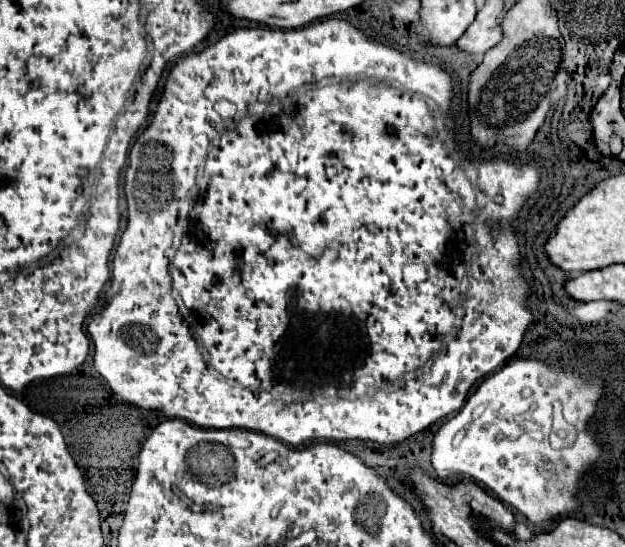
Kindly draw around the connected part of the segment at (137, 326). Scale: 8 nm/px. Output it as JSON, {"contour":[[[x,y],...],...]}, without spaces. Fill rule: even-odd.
{"contour":[[[324,19],[324,21],[316,21],[316,23],[310,23],[310,25],[306,25],[306,27],[300,27],[300,29],[274,29],[274,27],[254,27],[254,29],[236,29],[236,31],[232,31],[232,33],[228,33],[228,35],[226,35],[226,37],[222,37],[222,39],[220,39],[220,41],[218,41],[218,43],[214,43],[214,45],[210,45],[210,47],[206,47],[206,49],[204,49],[204,51],[200,51],[200,53],[192,53],[192,55],[186,55],[186,57],[184,57],[184,59],[180,59],[180,61],[178,61],[178,63],[176,63],[176,65],[174,65],[174,69],[172,69],[172,71],[170,71],[170,75],[168,75],[168,81],[166,81],[166,89],[164,89],[164,95],[162,95],[162,99],[160,99],[160,101],[158,101],[158,107],[156,107],[156,115],[154,115],[154,117],[152,117],[152,123],[150,123],[150,125],[148,125],[148,127],[146,127],[146,129],[144,129],[144,131],[142,131],[142,133],[140,133],[140,135],[138,135],[138,137],[136,137],[136,141],[134,141],[134,145],[132,145],[132,151],[130,151],[130,165],[128,165],[128,169],[126,169],[126,173],[124,173],[124,191],[126,191],[126,199],[128,199],[128,227],[126,227],[126,231],[124,231],[124,233],[122,233],[122,237],[120,237],[120,243],[118,243],[118,247],[116,247],[116,255],[114,255],[114,261],[112,261],[112,283],[110,283],[110,289],[108,289],[108,291],[106,291],[106,299],[104,299],[104,305],[102,305],[102,309],[98,309],[98,313],[96,313],[96,315],[94,315],[94,317],[92,317],[92,319],[90,319],[90,323],[88,323],[88,333],[90,333],[90,335],[92,335],[92,341],[94,341],[94,345],[96,345],[96,353],[94,353],[94,367],[96,367],[96,371],[98,371],[98,373],[100,373],[100,375],[102,375],[102,379],[104,379],[104,381],[106,381],[106,383],[108,383],[108,385],[110,385],[110,389],[112,389],[112,391],[114,391],[114,394],[115,394],[115,395],[118,395],[118,397],[120,397],[120,399],[124,399],[124,401],[126,401],[126,403],[128,403],[128,405],[134,405],[134,407],[140,407],[140,409],[148,409],[148,411],[162,411],[162,413],[164,413],[164,415],[166,415],[166,417],[178,417],[178,419],[186,419],[186,421],[188,421],[188,423],[194,423],[194,425],[198,425],[198,427],[204,427],[204,429],[208,429],[208,427],[212,427],[212,429],[232,429],[232,427],[236,427],[236,429],[250,429],[250,431],[258,431],[258,433],[264,433],[264,435],[268,435],[268,437],[274,437],[274,439],[278,439],[278,441],[286,441],[286,443],[290,443],[290,445],[294,445],[294,447],[300,447],[300,445],[302,445],[302,443],[306,443],[306,442],[308,442],[308,441],[311,441],[311,442],[316,442],[316,440],[317,440],[317,442],[333,442],[333,441],[334,441],[334,440],[338,440],[338,441],[348,441],[348,439],[362,439],[362,441],[376,441],[376,443],[382,443],[382,445],[390,445],[390,443],[400,443],[400,441],[404,441],[404,439],[408,439],[408,437],[410,437],[410,435],[416,435],[416,433],[420,433],[420,431],[424,431],[424,429],[428,429],[428,427],[430,427],[430,425],[434,425],[434,423],[436,423],[436,421],[438,421],[438,419],[442,419],[442,417],[446,417],[446,415],[450,415],[450,413],[454,413],[454,411],[458,411],[458,409],[460,409],[460,407],[462,407],[462,405],[464,405],[464,401],[466,401],[466,395],[468,395],[468,391],[470,391],[470,387],[472,387],[472,385],[474,385],[474,383],[476,383],[476,381],[478,381],[478,377],[486,377],[486,375],[488,375],[488,373],[492,373],[492,371],[496,371],[496,369],[498,369],[498,367],[500,367],[500,365],[502,365],[502,363],[504,363],[504,361],[506,361],[506,359],[508,359],[508,357],[512,357],[512,355],[514,355],[514,353],[516,353],[516,349],[518,349],[518,347],[520,347],[520,343],[522,343],[522,339],[524,339],[524,333],[526,333],[526,329],[528,329],[528,327],[530,327],[530,325],[532,325],[532,323],[534,323],[534,315],[532,315],[532,311],[530,311],[530,307],[528,307],[528,301],[530,301],[530,293],[532,293],[532,289],[530,289],[530,285],[528,285],[528,283],[526,283],[526,281],[524,281],[524,277],[522,277],[522,273],[520,273],[520,259],[522,259],[522,253],[520,253],[520,247],[518,247],[518,231],[516,231],[516,227],[514,227],[514,221],[516,221],[516,219],[518,219],[518,213],[520,213],[520,209],[522,209],[522,207],[524,207],[524,205],[526,205],[526,201],[528,201],[528,199],[530,199],[530,195],[534,195],[534,193],[536,193],[536,191],[538,191],[538,185],[540,185],[540,171],[538,171],[538,167],[534,167],[534,165],[532,165],[532,163],[522,163],[522,161],[518,161],[518,159],[492,159],[492,161],[480,161],[480,162],[479,162],[479,163],[474,163],[474,162],[472,162],[472,161],[470,161],[470,160],[469,160],[469,159],[468,159],[468,158],[466,158],[466,157],[465,157],[465,155],[464,155],[464,154],[463,154],[463,152],[462,152],[462,151],[460,151],[460,150],[459,150],[459,148],[458,148],[458,152],[457,152],[457,150],[456,150],[456,144],[455,144],[455,142],[454,142],[454,139],[453,139],[453,135],[452,135],[452,134],[450,134],[450,131],[449,131],[449,130],[450,130],[450,129],[453,129],[453,127],[454,127],[454,120],[453,120],[453,118],[452,118],[452,117],[451,117],[451,116],[450,116],[450,114],[449,114],[449,111],[450,111],[450,109],[451,109],[451,103],[452,103],[452,98],[453,98],[453,97],[454,97],[454,89],[452,89],[452,79],[450,79],[450,75],[448,75],[448,73],[446,73],[446,71],[444,71],[444,69],[442,69],[442,67],[440,67],[440,65],[434,65],[434,63],[426,63],[426,61],[416,61],[416,59],[412,59],[412,57],[408,57],[408,55],[404,55],[404,53],[402,53],[402,51],[398,51],[398,49],[394,49],[394,47],[392,47],[392,45],[384,45],[384,43],[382,43],[382,41],[380,41],[380,39],[376,39],[376,37],[372,37],[372,35],[368,35],[368,33],[364,33],[364,31],[362,31],[362,29],[358,29],[358,27],[354,27],[354,25],[352,25],[352,23],[350,23],[350,21],[344,21],[344,19]],[[326,77],[332,77],[332,79],[362,79],[362,81],[354,81],[354,83],[328,83],[328,85],[324,85],[324,86],[323,86],[323,87],[315,87],[315,88],[313,88],[313,89],[310,89],[310,90],[308,90],[308,91],[307,91],[307,92],[306,92],[306,94],[305,94],[305,95],[293,95],[293,94],[295,94],[295,93],[296,93],[296,91],[297,91],[297,90],[298,90],[298,87],[304,87],[304,85],[306,85],[306,83],[318,83],[318,81],[320,81],[320,79],[326,79]],[[272,95],[286,95],[286,97],[282,97],[282,99],[274,99],[274,103],[270,103],[270,107],[266,107],[266,115],[258,115],[258,111],[262,111],[262,105],[260,105],[260,101],[264,101],[264,103],[265,103],[265,104],[267,104],[267,103],[268,103],[268,98],[269,98],[269,99],[270,99],[270,98],[272,98]],[[240,119],[242,119],[242,123],[238,123],[238,131],[226,131],[226,121],[224,121],[224,120],[230,120],[230,121],[229,121],[229,122],[228,122],[228,125],[234,125],[234,120],[235,120],[235,121],[240,121]],[[416,139],[418,139],[418,149],[422,149],[422,157],[416,157]],[[476,170],[478,170],[478,171],[480,171],[480,177],[478,177],[478,189],[479,189],[479,190],[480,190],[480,191],[482,191],[482,193],[484,193],[484,195],[486,195],[486,197],[488,197],[488,203],[486,203],[486,201],[485,201],[485,196],[483,196],[483,194],[480,194],[480,193],[479,193],[479,194],[478,194],[478,195],[477,195],[477,193],[476,193],[476,190],[475,190],[475,188],[474,188],[474,184],[473,184],[473,182],[472,182],[472,181],[471,181],[471,180],[470,180],[470,179],[469,179],[469,175],[466,175],[466,173],[465,173],[465,171],[476,171]],[[485,203],[486,203],[486,207],[484,207],[484,211],[482,211],[482,213],[481,213],[481,211],[477,211],[477,208],[478,208],[478,207],[476,207],[476,206],[481,206],[481,207],[482,207],[482,206],[484,206],[484,204],[485,204]],[[479,217],[480,217],[480,225],[478,225],[478,227],[476,227],[476,228],[474,228],[474,221],[476,221],[476,219],[478,219],[478,218],[479,218]],[[175,227],[186,227],[186,229],[184,229],[184,235],[182,235],[182,239],[180,239],[180,247],[178,247],[178,249],[176,249],[176,255],[174,255],[174,257],[172,257],[172,261],[170,261],[170,259],[168,259],[168,256],[167,256],[167,255],[166,255],[166,250],[168,250],[168,247],[170,247],[170,245],[171,245],[171,246],[172,246],[172,244],[173,244],[173,242],[176,242],[176,239],[177,239],[177,238],[176,238],[176,232],[175,232]],[[477,241],[478,241],[478,245],[480,245],[480,253],[478,253],[478,257],[476,257],[476,261],[474,261],[474,270],[472,270],[472,268],[470,268],[470,261],[471,261],[471,259],[472,259],[472,256],[473,256],[473,254],[474,254],[474,253],[475,253],[475,250],[476,250],[476,247],[477,247],[477,246],[478,246],[478,245],[477,245],[477,244],[476,244],[476,242],[477,242]],[[168,261],[170,261],[170,263],[172,263],[172,267],[174,267],[174,271],[172,271],[172,277],[170,277],[170,273],[168,273]],[[469,272],[474,272],[474,274],[473,274],[473,275],[474,275],[474,279],[472,279],[472,287],[470,287],[470,291],[468,291],[468,295],[470,295],[470,301],[466,301],[466,303],[464,303],[464,309],[466,309],[466,315],[464,315],[464,321],[462,321],[462,327],[460,327],[460,331],[458,331],[458,337],[457,337],[457,325],[456,325],[456,315],[454,315],[454,313],[452,313],[452,311],[450,311],[450,299],[454,299],[454,295],[458,295],[458,293],[460,293],[460,281],[462,281],[462,279],[463,279],[463,278],[465,278],[465,276],[466,276],[466,275],[467,275],[467,274],[469,274]],[[172,287],[174,287],[174,289],[176,289],[176,291],[178,291],[178,293],[180,293],[180,297],[182,297],[182,301],[184,301],[184,305],[186,305],[186,309],[188,309],[188,317],[186,317],[186,321],[188,321],[188,325],[190,325],[190,329],[192,329],[192,331],[194,331],[194,333],[196,333],[196,337],[198,337],[198,339],[200,339],[200,345],[202,345],[202,347],[204,347],[204,349],[206,349],[206,351],[208,351],[208,355],[210,355],[210,363],[214,363],[214,369],[216,369],[216,371],[218,371],[218,373],[222,373],[222,377],[226,377],[226,379],[230,379],[230,381],[238,381],[238,383],[240,383],[240,385],[244,385],[244,387],[246,387],[246,389],[244,389],[244,387],[240,387],[240,385],[230,385],[230,383],[228,383],[228,381],[222,381],[222,379],[218,379],[218,375],[216,375],[216,373],[214,373],[214,371],[212,371],[212,369],[208,369],[208,365],[206,365],[206,363],[204,363],[204,359],[202,359],[202,353],[200,353],[200,351],[198,351],[198,343],[196,343],[196,341],[194,341],[194,337],[192,337],[192,335],[190,335],[190,329],[188,329],[188,325],[186,325],[186,323],[184,323],[184,321],[182,321],[182,317],[180,317],[180,313],[178,313],[178,307],[176,307],[176,303],[174,303],[174,299],[172,299]],[[428,369],[430,369],[430,373],[426,373],[426,375],[420,375],[420,377],[418,377],[418,379],[408,379],[408,381],[406,381],[406,383],[404,383],[404,387],[394,387],[394,383],[396,383],[396,381],[400,381],[400,379],[404,379],[404,375],[408,375],[408,373],[414,373],[414,371],[418,371],[418,373],[422,373],[422,371],[428,371]],[[274,385],[279,385],[279,389],[280,389],[280,391],[283,391],[283,390],[284,390],[284,393],[285,393],[285,389],[284,389],[284,387],[294,387],[294,389],[300,389],[300,391],[310,391],[310,393],[312,393],[312,391],[318,391],[318,389],[324,389],[324,387],[330,387],[330,396],[323,396],[323,395],[321,395],[321,396],[320,396],[320,405],[316,405],[316,403],[312,403],[312,402],[313,402],[313,401],[314,401],[314,402],[316,402],[316,401],[317,401],[317,399],[316,399],[316,398],[315,398],[315,397],[307,397],[307,398],[306,398],[306,399],[307,399],[307,400],[306,400],[306,403],[294,403],[294,402],[293,402],[293,396],[285,396],[285,395],[284,395],[284,396],[283,396],[283,395],[282,395],[282,398],[279,398],[279,399],[282,399],[282,400],[283,400],[283,401],[276,401],[276,399],[272,399],[272,395],[270,395],[270,389],[272,389],[272,387],[274,387]]]}

